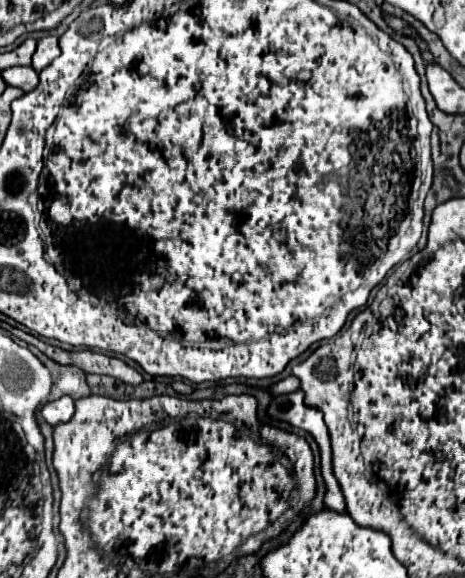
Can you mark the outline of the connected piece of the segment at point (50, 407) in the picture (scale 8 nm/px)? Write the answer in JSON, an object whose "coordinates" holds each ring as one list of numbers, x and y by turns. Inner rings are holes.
{"coordinates":[[62,396,60,400,54,400,54,402,48,402,44,408,42,408,42,418,56,426,56,424,64,424,68,422,72,416,74,416,74,400,70,396]]}

